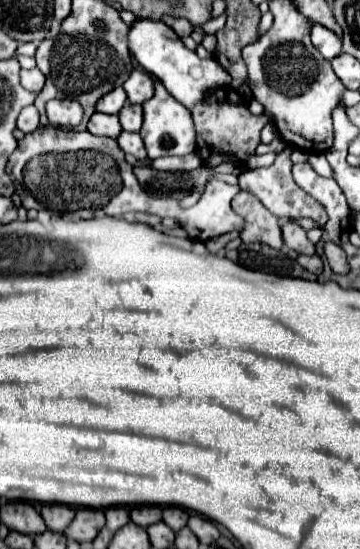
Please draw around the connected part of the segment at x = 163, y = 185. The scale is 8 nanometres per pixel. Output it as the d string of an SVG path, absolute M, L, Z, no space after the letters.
M134 166L134 174L140 182L140 186L150 196L172 196L172 198L184 198L192 192L202 192L208 176L218 170L208 170L204 166L192 170L192 172L158 172L150 166Z

